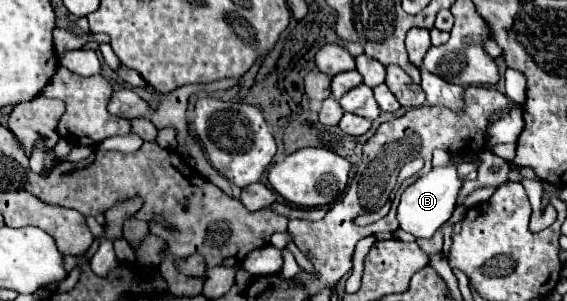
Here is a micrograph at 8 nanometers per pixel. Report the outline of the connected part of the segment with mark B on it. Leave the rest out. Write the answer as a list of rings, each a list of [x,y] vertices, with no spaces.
[[[451,157],[451,165],[449,167],[433,167],[427,175],[419,177],[413,185],[409,185],[403,195],[401,195],[401,203],[397,207],[397,221],[399,227],[415,237],[433,237],[433,233],[451,217],[453,209],[455,209],[455,201],[457,201],[457,193],[461,189],[461,181],[457,177],[457,163],[461,161],[471,161],[471,157]]]

